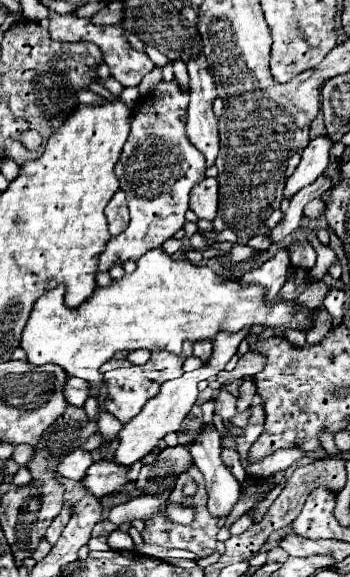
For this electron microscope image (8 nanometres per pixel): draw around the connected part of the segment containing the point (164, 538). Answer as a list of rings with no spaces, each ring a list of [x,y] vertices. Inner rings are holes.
[[[194,466],[192,470],[184,472],[184,474],[178,478],[178,482],[176,482],[176,486],[174,486],[174,490],[172,490],[172,494],[170,494],[170,498],[168,498],[170,502],[190,502],[190,504],[194,504],[194,506],[196,506],[196,518],[194,518],[194,522],[192,522],[190,526],[178,526],[178,524],[172,524],[170,520],[166,520],[166,518],[162,518],[162,516],[158,516],[156,520],[148,520],[148,522],[146,522],[146,528],[144,528],[144,532],[142,532],[144,542],[154,544],[154,546],[164,546],[164,548],[188,550],[188,552],[196,554],[196,558],[208,558],[210,554],[214,554],[214,552],[216,552],[216,534],[218,534],[218,530],[222,528],[224,520],[214,520],[214,518],[208,514],[208,510],[206,510],[206,498],[208,498],[208,496],[206,496],[202,472]],[[188,480],[194,480],[196,486],[198,486],[194,496],[184,496],[184,490],[182,490],[182,488],[186,486]]]

